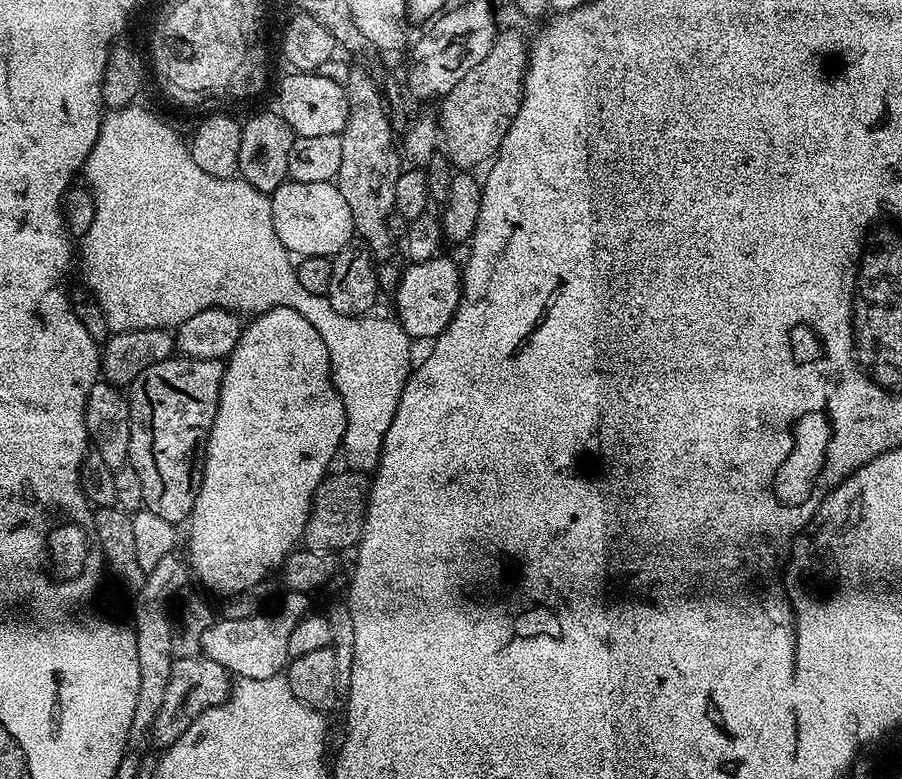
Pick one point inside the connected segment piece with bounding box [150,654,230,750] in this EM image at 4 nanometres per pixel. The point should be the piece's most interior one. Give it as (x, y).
(196, 683)

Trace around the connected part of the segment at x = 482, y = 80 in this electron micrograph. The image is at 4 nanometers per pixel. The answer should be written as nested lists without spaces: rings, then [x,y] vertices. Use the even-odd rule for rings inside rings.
[[[501,31],[497,35],[496,39],[493,42],[492,49],[486,55],[486,58],[483,58],[482,62],[478,63],[478,66],[474,66],[472,70],[456,86],[453,87],[448,93],[442,96],[442,99],[439,101],[440,104],[440,118],[438,117],[438,132],[442,137],[442,148],[446,153],[449,160],[452,161],[453,165],[460,170],[476,170],[476,167],[481,164],[481,166],[487,165],[489,161],[495,157],[496,151],[500,148],[500,143],[502,138],[506,134],[506,130],[510,130],[512,125],[512,119],[518,114],[520,109],[520,98],[524,94],[524,70],[526,67],[526,61],[528,58],[528,49],[529,45],[526,43],[526,40],[523,40],[516,32],[504,32]]]

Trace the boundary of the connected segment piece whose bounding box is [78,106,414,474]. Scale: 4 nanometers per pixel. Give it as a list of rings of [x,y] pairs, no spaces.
[[[129,106],[109,111],[101,119],[100,133],[88,154],[88,159],[84,161],[82,169],[82,176],[88,179],[86,187],[94,198],[94,218],[88,229],[84,231],[84,235],[78,244],[78,268],[80,264],[80,272],[84,275],[85,280],[83,283],[90,295],[95,298],[102,314],[106,316],[109,329],[112,332],[129,332],[139,328],[172,330],[175,329],[176,325],[186,322],[186,318],[194,318],[194,314],[202,314],[202,310],[207,308],[227,308],[237,314],[245,314],[244,312],[259,314],[269,312],[272,308],[294,309],[298,314],[302,314],[302,318],[306,318],[306,322],[310,322],[310,326],[314,326],[314,330],[318,330],[318,334],[322,334],[322,342],[326,342],[326,354],[328,355],[332,384],[340,393],[346,418],[342,456],[348,459],[349,465],[347,464],[347,467],[357,473],[359,473],[358,471],[365,472],[365,474],[371,473],[380,459],[380,447],[384,441],[386,430],[392,421],[394,410],[398,408],[398,398],[402,398],[402,390],[408,381],[408,373],[414,367],[414,359],[412,360],[414,341],[412,337],[406,334],[406,330],[400,325],[400,321],[395,318],[387,320],[384,316],[376,316],[377,314],[362,316],[338,314],[338,310],[334,310],[334,306],[330,306],[327,295],[320,296],[306,290],[298,282],[293,257],[284,248],[274,232],[269,193],[259,192],[257,188],[250,186],[250,182],[246,182],[243,178],[223,180],[206,174],[206,170],[202,170],[202,166],[193,162],[189,145],[185,141],[184,144],[180,141],[179,134],[166,121],[159,120],[154,113],[147,112],[144,108],[136,107]]]

